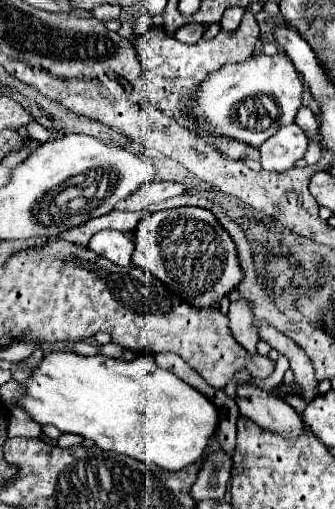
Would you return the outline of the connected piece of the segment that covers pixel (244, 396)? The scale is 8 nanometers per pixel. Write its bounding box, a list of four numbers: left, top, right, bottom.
[237,387,305,441]

